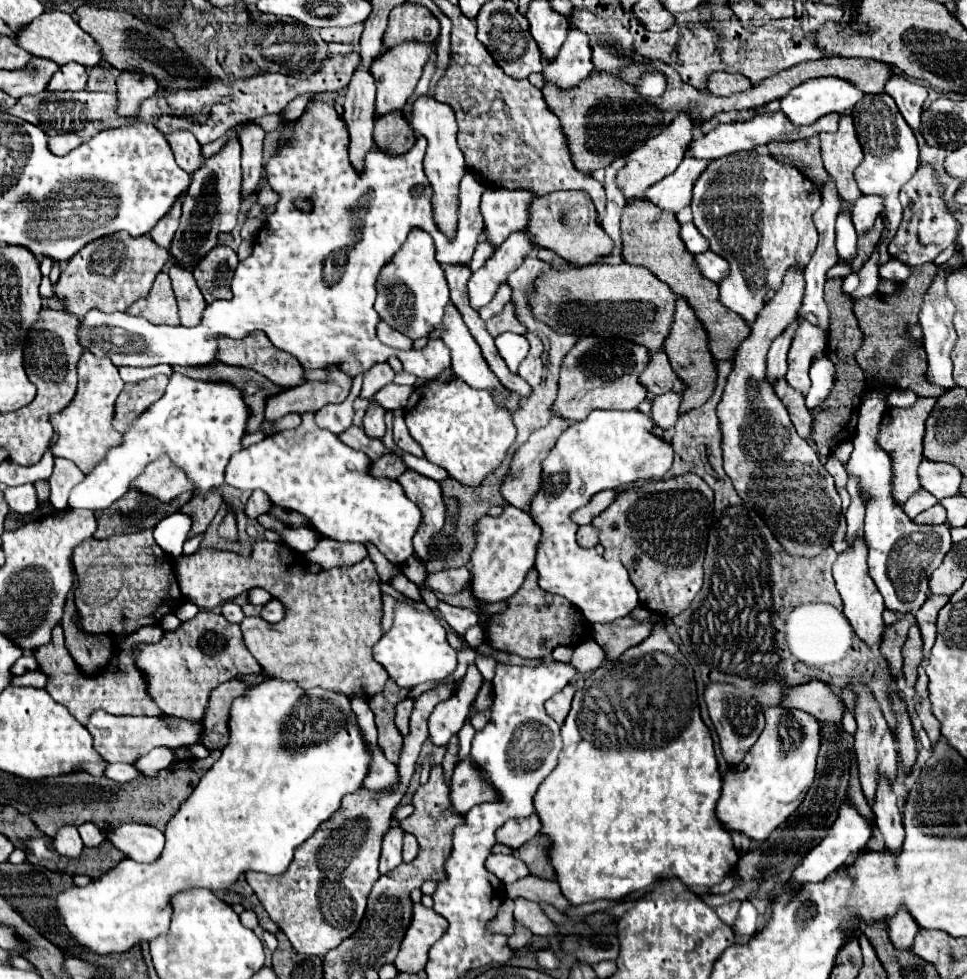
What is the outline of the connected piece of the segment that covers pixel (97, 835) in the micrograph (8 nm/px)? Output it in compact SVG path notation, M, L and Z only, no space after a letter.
M86 822L77 829L85 847L95 848L106 839L106 833L91 822Z

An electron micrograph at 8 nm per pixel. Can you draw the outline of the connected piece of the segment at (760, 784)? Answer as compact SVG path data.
M771 706L765 710L765 730L761 732L759 740L753 744L753 748L745 754L743 762L729 768L723 776L723 788L721 796L715 806L715 816L721 822L721 826L727 832L739 832L747 836L749 840L765 840L777 826L781 826L803 802L809 786L815 778L815 760L821 744L819 736L819 722L813 716L807 716L807 712L799 710L783 710L779 706Z

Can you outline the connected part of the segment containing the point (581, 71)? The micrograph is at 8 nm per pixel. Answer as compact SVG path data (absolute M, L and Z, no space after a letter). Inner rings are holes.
M569 32L555 64L545 60L543 54L541 57L543 80L561 90L575 88L591 74L591 48L587 46L587 36L583 36L583 32Z

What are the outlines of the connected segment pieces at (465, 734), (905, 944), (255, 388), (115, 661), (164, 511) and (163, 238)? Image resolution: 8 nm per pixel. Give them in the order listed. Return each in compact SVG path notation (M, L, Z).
M471 706L469 710L469 716L465 720L465 726L459 730L459 754L457 754L457 762L461 762L467 754L469 754L469 748L471 748L471 740L475 736L475 728L471 726L471 716L475 714L475 706Z
M901 912L899 916L895 916L895 920L891 920L889 924L889 938L891 938L893 948L909 950L917 930L919 928L915 928L915 922L911 920L911 916L907 916L907 912Z
M211 364L207 368L183 368L183 366L175 366L173 372L179 372L187 378L193 380L205 380L205 382L227 382L233 384L235 388L239 388L243 392L245 404L251 412L249 422L245 432L259 432L261 422L265 420L263 416L263 408L265 408L265 400L275 394L275 386L261 378L257 372L247 370L247 368L235 368L235 366L227 366L227 364Z
M57 624L53 628L51 642L35 648L33 656L39 664L39 670L47 672L49 682L47 682L45 690L53 696L55 702L63 704L83 726L89 722L89 716L97 710L105 710L115 716L161 716L161 710L157 708L157 704L147 696L143 674L133 666L133 654L131 654L133 644L159 642L161 636L163 636L163 630L159 626L143 626L137 632L129 634L114 648L111 668L107 668L107 672L103 672L103 676L79 676L75 662L71 660L71 656L67 656L61 624Z
M127 492L115 504L111 504L111 508L95 512L95 516L99 516L95 538L103 540L113 534L133 534L145 528L153 528L165 516L179 512L181 506L189 500L191 494L183 494L171 504L155 504L155 500L147 500L147 496L135 496L135 492Z
M181 200L175 204L175 208L171 208L171 214L163 216L163 220L159 220L159 224L149 232L151 240L161 246L161 248L169 248L175 230L179 226L179 216L181 216Z

